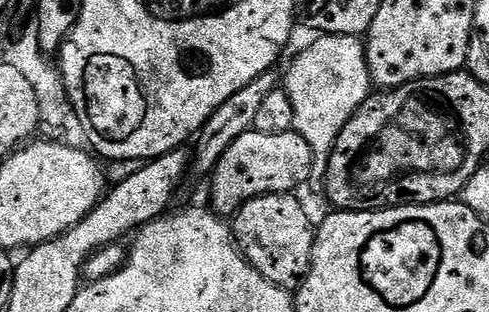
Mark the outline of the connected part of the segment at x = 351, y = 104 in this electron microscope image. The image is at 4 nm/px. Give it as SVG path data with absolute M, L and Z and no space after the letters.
M324 34L316 37L312 46L307 46L291 62L287 70L285 89L289 100L293 100L293 120L295 133L309 136L311 157L316 171L326 171L327 161L333 152L333 144L337 144L337 136L341 136L341 128L349 124L349 120L361 108L361 104L373 93L371 73L367 67L367 48L362 37L337 36Z

